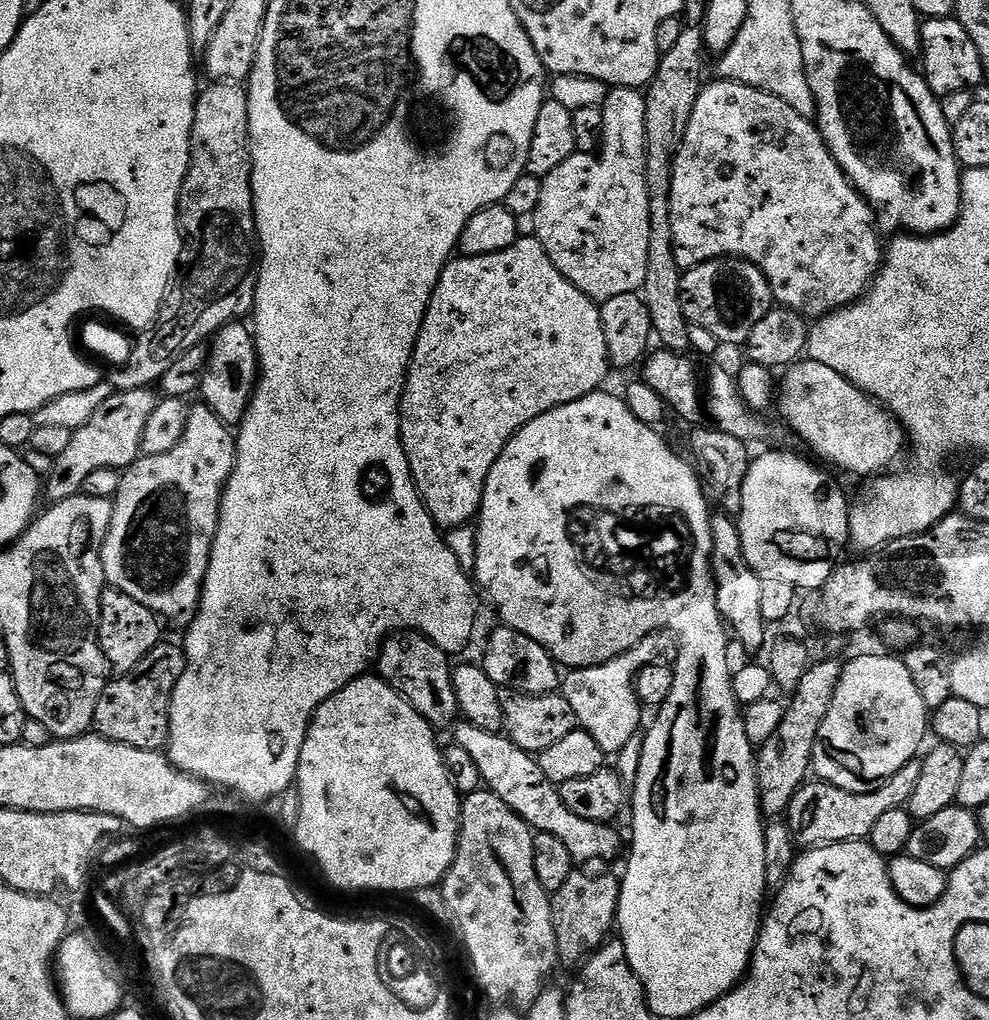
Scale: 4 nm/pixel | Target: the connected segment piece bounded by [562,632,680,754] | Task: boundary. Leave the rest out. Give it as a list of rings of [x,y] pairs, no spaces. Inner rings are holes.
[[[651,632],[635,646],[610,658],[605,664],[574,668],[563,677],[562,694],[574,709],[577,725],[590,734],[598,746],[602,746],[604,753],[622,751],[635,738],[636,731],[637,736],[641,731],[640,719],[645,709],[636,692],[637,674],[651,664],[675,665],[679,653],[679,643],[671,632]]]

